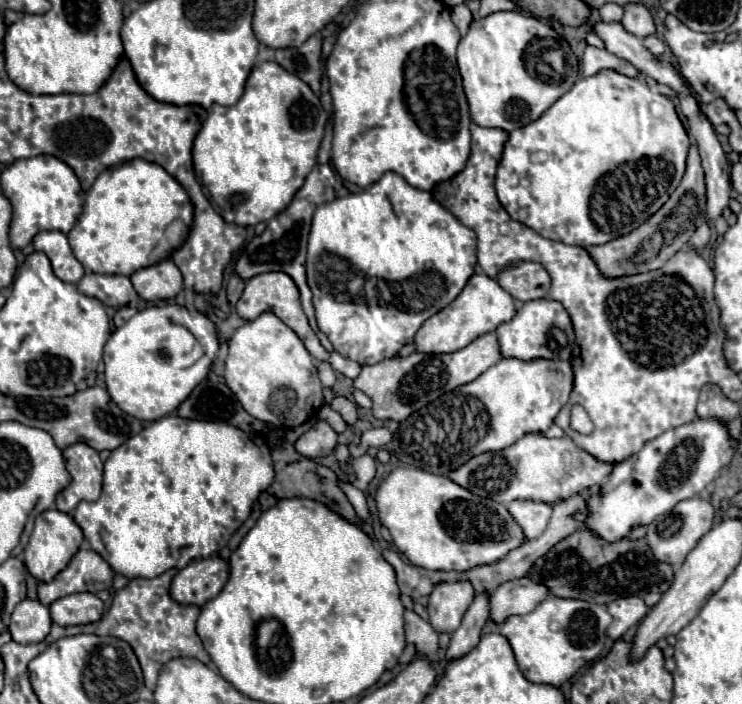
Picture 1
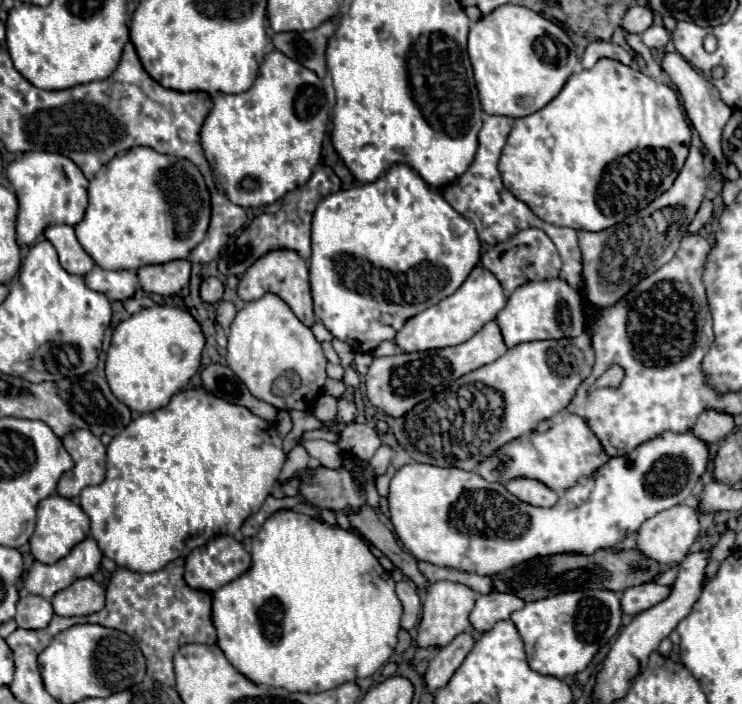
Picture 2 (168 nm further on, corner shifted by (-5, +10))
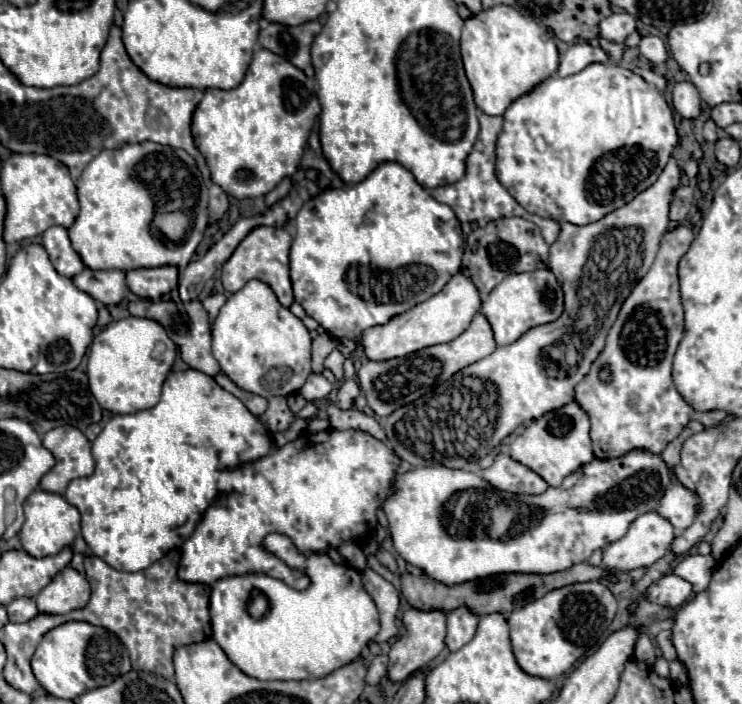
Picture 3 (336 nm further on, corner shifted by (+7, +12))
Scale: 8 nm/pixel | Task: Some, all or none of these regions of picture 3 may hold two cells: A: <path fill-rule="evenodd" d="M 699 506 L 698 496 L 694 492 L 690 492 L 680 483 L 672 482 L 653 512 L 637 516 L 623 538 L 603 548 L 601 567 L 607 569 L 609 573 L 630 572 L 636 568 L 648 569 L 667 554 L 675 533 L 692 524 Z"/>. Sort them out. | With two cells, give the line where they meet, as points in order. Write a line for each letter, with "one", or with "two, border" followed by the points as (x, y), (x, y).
A: two, border (653, 512), (655, 511), (661, 515), (675, 532)

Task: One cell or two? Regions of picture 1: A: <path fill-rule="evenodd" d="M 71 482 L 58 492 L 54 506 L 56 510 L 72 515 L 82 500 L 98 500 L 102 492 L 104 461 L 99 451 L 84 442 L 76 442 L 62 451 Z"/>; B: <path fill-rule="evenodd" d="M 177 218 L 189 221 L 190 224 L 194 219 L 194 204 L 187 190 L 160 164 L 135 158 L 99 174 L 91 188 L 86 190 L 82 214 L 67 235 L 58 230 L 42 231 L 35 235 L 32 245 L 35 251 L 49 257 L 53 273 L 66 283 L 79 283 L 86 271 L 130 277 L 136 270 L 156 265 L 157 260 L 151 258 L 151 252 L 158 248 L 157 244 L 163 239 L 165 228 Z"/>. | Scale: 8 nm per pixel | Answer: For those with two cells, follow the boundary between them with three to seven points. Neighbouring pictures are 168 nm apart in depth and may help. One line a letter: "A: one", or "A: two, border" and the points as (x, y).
A: one
B: two, border (66, 235), (72, 254), (86, 270)

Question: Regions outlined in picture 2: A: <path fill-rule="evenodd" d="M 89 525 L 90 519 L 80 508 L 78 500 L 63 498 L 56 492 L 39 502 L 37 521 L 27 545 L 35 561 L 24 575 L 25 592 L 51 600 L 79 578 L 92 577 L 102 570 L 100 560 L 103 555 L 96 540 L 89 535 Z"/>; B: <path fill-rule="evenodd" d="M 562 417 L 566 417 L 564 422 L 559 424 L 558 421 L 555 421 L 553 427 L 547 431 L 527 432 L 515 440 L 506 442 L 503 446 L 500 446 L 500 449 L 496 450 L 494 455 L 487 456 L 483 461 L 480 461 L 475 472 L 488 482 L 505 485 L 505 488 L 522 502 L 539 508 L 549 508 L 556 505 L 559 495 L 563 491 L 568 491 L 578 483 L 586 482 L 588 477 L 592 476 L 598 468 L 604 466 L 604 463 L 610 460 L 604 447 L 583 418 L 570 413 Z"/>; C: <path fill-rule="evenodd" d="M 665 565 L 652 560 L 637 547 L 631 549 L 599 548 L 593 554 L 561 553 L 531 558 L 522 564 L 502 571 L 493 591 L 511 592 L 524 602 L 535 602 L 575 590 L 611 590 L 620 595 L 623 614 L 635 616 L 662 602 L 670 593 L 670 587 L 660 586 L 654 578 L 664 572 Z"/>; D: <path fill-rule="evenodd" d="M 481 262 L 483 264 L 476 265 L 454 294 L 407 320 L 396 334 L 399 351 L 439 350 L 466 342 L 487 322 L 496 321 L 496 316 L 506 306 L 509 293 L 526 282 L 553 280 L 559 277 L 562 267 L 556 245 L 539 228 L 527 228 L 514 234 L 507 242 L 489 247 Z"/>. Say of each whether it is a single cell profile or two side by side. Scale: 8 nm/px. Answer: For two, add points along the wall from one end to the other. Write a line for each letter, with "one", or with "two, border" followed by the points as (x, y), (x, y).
A: two, border (88, 534), (58, 561), (51, 564), (35, 561)
B: two, border (505, 485), (516, 477), (534, 478), (548, 485), (559, 494)
C: two, border (652, 581), (631, 585), (620, 595)
D: two, border (483, 264), (496, 279), (507, 294)

